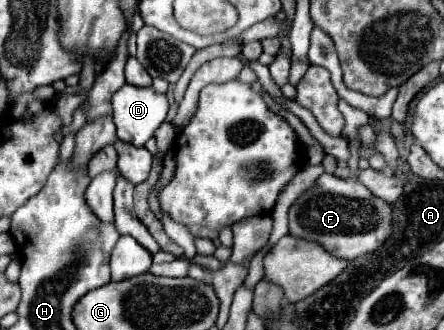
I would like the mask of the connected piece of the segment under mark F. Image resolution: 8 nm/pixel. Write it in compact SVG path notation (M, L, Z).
M323 173L315 187L311 187L291 205L289 233L321 243L331 255L341 259L355 259L377 251L377 247L389 239L393 233L393 205L377 199L357 179L345 181L341 177Z

